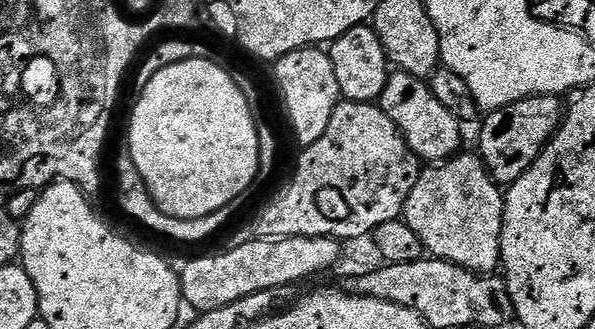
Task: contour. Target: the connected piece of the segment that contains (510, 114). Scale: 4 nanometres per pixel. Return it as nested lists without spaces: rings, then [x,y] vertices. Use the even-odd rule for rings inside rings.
[[[531,96],[522,98],[522,102],[514,102],[497,112],[489,112],[483,118],[484,125],[480,128],[480,149],[478,155],[484,161],[484,169],[492,176],[492,181],[498,186],[513,184],[526,170],[530,170],[532,163],[540,157],[542,150],[552,141],[556,131],[560,128],[562,119],[562,102],[560,96]]]

